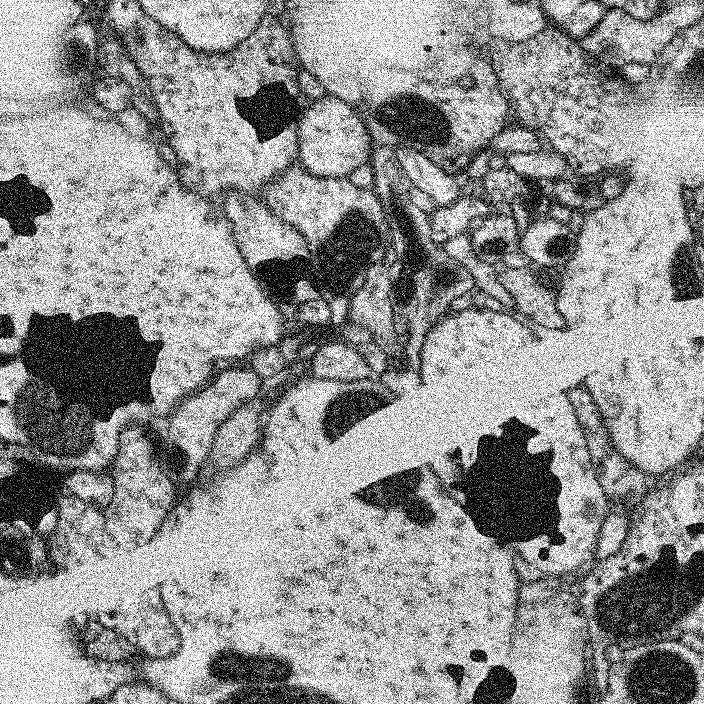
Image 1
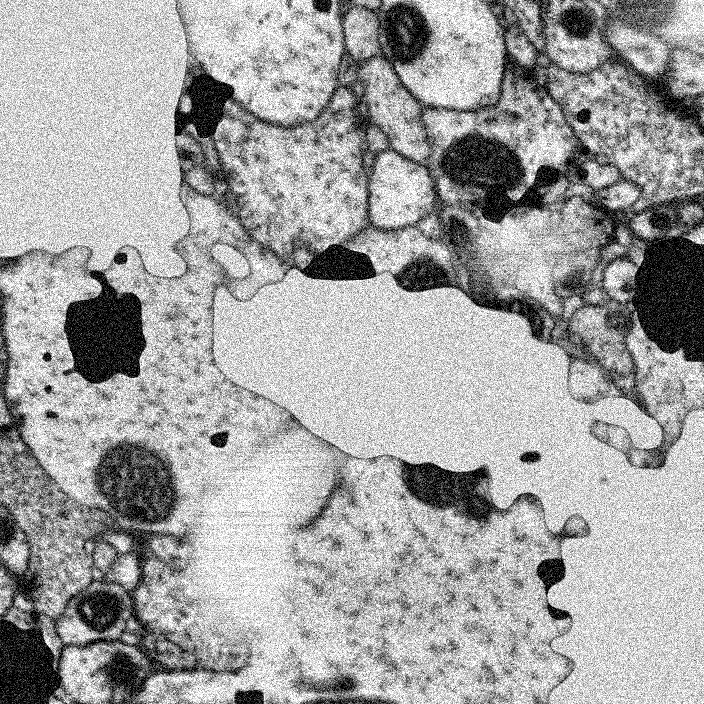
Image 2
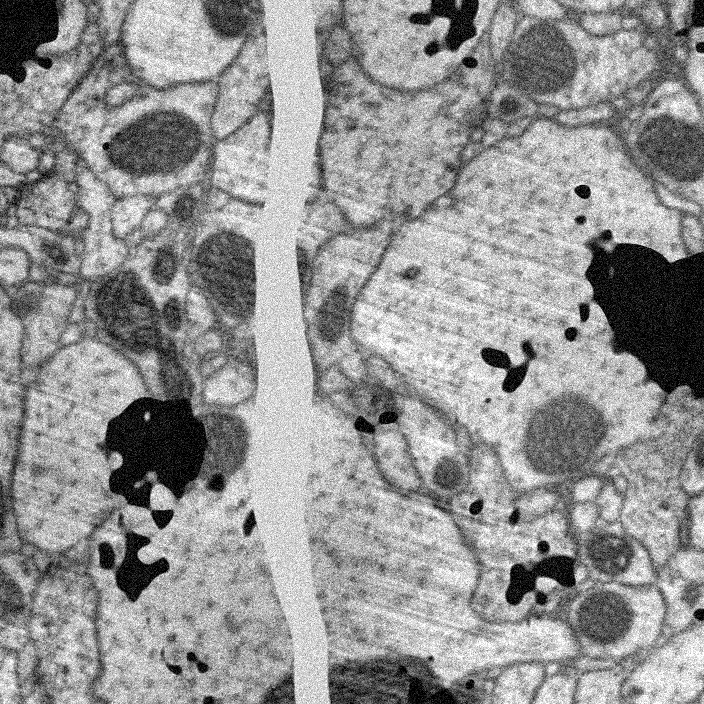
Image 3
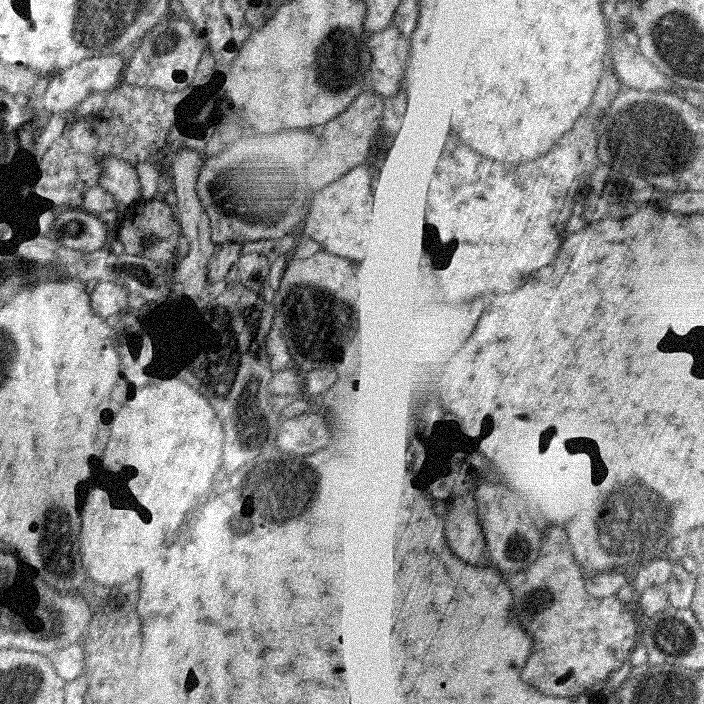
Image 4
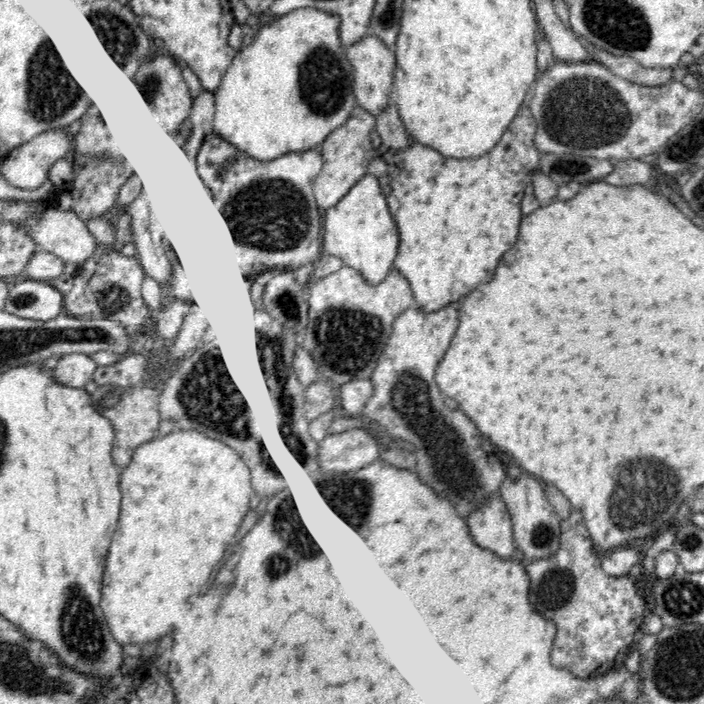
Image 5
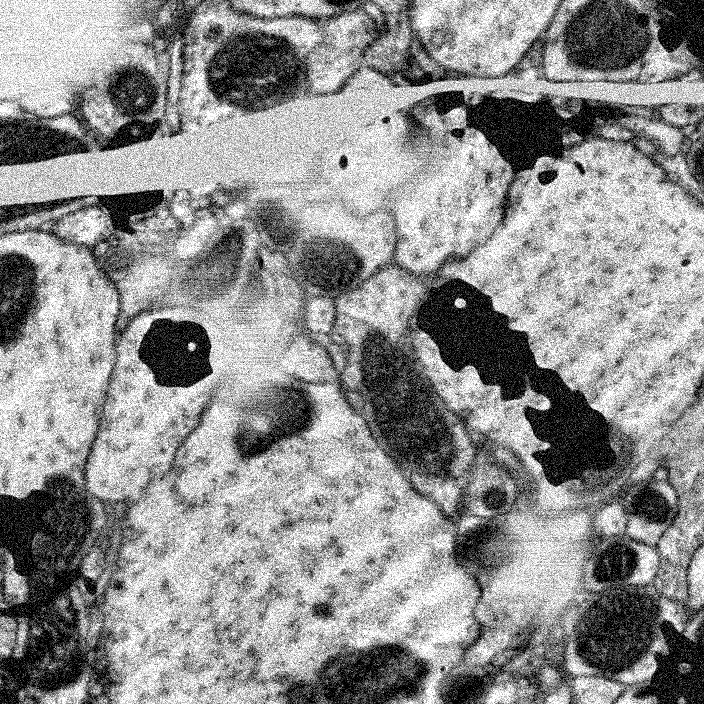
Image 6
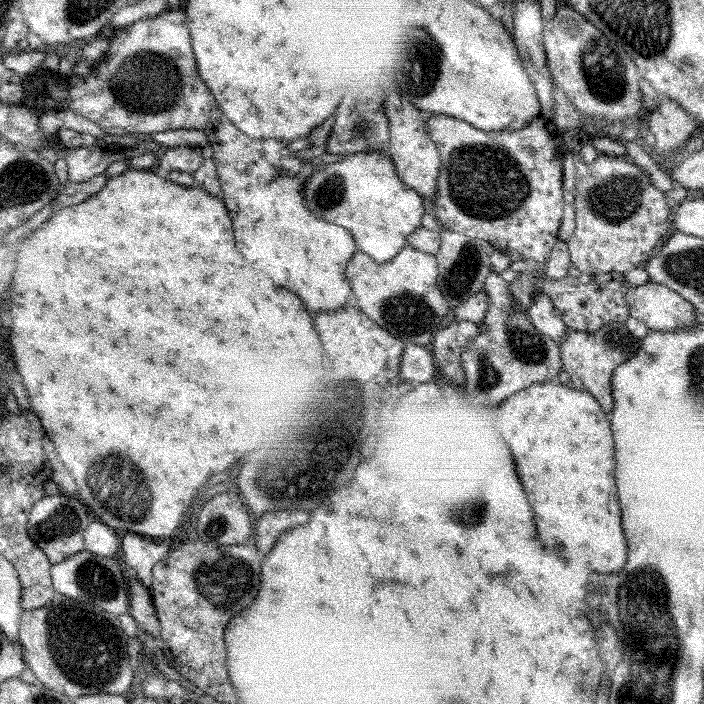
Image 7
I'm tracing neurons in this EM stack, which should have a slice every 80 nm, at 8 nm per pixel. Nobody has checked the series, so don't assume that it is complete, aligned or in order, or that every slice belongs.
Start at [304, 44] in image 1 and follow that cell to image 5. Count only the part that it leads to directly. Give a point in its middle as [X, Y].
[344, 154]

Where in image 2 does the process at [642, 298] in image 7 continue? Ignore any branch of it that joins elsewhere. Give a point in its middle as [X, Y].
[623, 282]

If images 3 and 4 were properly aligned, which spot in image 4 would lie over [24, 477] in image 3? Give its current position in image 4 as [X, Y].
[97, 501]

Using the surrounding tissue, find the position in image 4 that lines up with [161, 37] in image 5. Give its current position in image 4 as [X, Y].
[176, 5]

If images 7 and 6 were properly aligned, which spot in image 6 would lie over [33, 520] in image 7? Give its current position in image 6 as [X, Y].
[674, 511]

